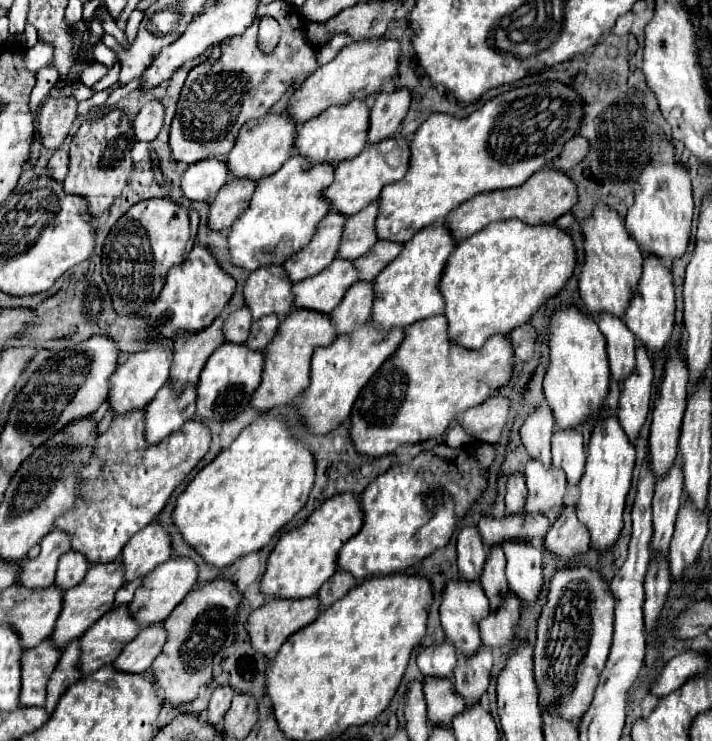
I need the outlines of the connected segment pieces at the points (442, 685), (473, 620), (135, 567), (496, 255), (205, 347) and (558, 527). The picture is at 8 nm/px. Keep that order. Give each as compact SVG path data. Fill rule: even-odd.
M424 679L424 695L428 705L428 719L432 725L450 723L464 707L464 699L454 687L454 679Z
M452 579L446 583L446 587L442 591L440 619L442 619L446 639L452 641L464 657L472 657L478 651L478 647L482 645L480 633L478 633L478 623L488 613L490 613L490 605L488 605L488 599L482 591L480 581L478 583L466 583L466 579Z
M152 521L146 529L138 531L138 535L134 535L122 551L124 581L146 577L158 565L166 563L170 559L170 553L170 535L164 531L164 527Z
M506 219L506 221L492 223L492 225L484 227L482 231L478 231L474 237L468 237L468 239L460 241L456 245L456 249L452 251L450 259L446 261L446 271L442 273L444 277L440 279L440 293L444 297L444 317L448 319L448 335L450 335L450 341L452 343L458 343L462 347L468 347L468 349L480 349L488 337L492 337L492 335L508 335L512 329L528 323L528 319L540 309L540 305L544 305L546 299L554 297L564 287L564 283L570 279L574 267L576 267L576 253L574 253L572 237L566 231L558 229L556 225L526 225L526 223L520 223L518 219Z
M222 317L196 335L182 333L174 339L174 359L170 367L170 383L174 393L180 393L186 385L198 383L204 363L222 343Z
M574 503L564 505L562 517L550 527L546 535L546 549L552 551L556 557L570 559L578 553L584 553L590 543L590 531L578 523L578 517L574 515Z

